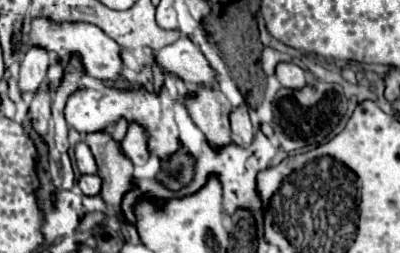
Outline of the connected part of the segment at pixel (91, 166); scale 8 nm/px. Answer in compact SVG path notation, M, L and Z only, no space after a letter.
M80 141L74 149L76 149L76 163L80 173L96 173L96 161L90 147L84 141Z

